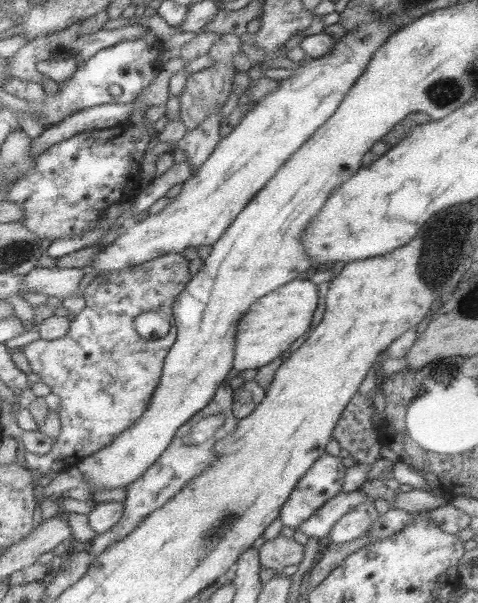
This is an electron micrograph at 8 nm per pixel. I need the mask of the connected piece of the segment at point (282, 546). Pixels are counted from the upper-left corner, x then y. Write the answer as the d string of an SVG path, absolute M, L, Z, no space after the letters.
M280 536L264 542L260 547L261 566L280 572L290 564L300 564L306 556L304 545L294 537Z

